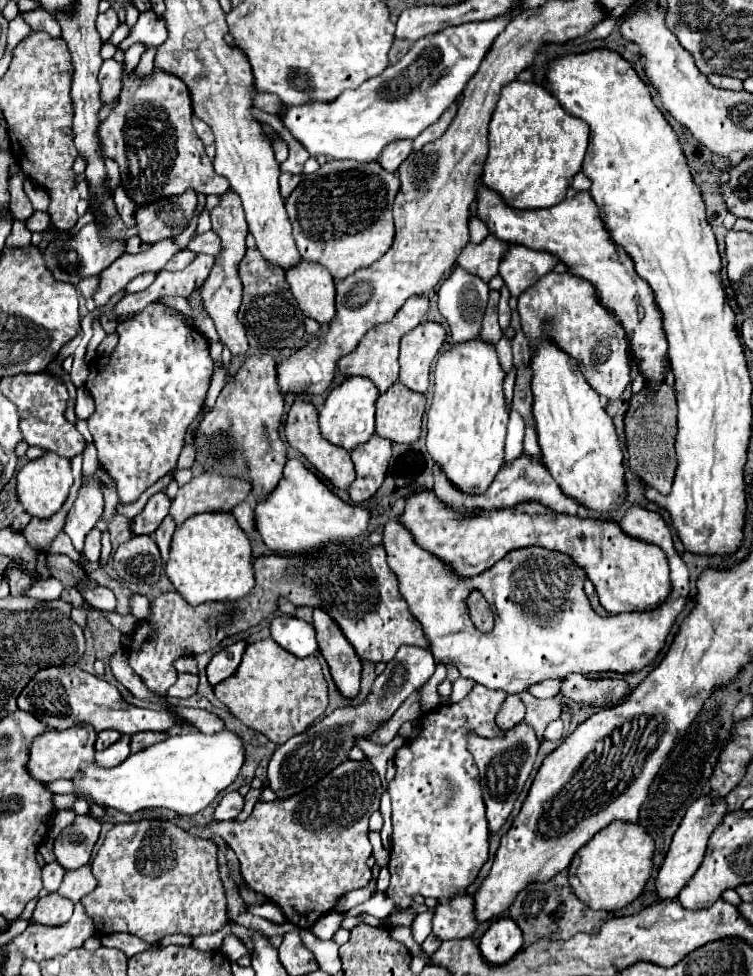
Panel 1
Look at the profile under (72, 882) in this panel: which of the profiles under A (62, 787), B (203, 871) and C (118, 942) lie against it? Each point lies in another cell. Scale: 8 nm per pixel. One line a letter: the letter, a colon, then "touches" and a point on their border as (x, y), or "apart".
A: apart
B: touches (96, 882)
C: apart

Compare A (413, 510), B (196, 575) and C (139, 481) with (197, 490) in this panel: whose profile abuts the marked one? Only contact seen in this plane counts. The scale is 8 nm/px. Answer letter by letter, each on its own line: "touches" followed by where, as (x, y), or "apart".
A: apart
B: touches (203, 512)
C: apart

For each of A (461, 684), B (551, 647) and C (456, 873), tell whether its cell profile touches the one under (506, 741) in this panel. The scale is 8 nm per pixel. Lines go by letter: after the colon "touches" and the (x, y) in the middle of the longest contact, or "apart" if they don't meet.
A: apart
B: apart
C: touches (478, 770)

